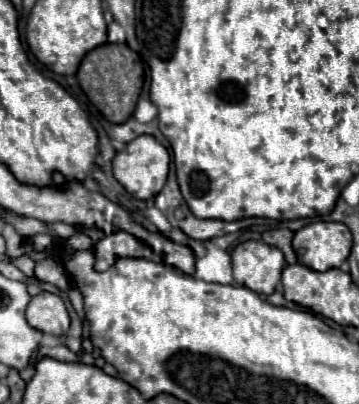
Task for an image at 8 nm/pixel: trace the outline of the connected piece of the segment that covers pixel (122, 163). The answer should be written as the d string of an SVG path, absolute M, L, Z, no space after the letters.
M140 135L134 141L130 141L126 145L124 151L116 153L116 157L112 159L112 171L114 171L114 179L136 199L152 199L160 193L160 189L166 183L168 177L168 169L170 169L170 155L166 151L166 147L162 143L158 143L152 135Z

